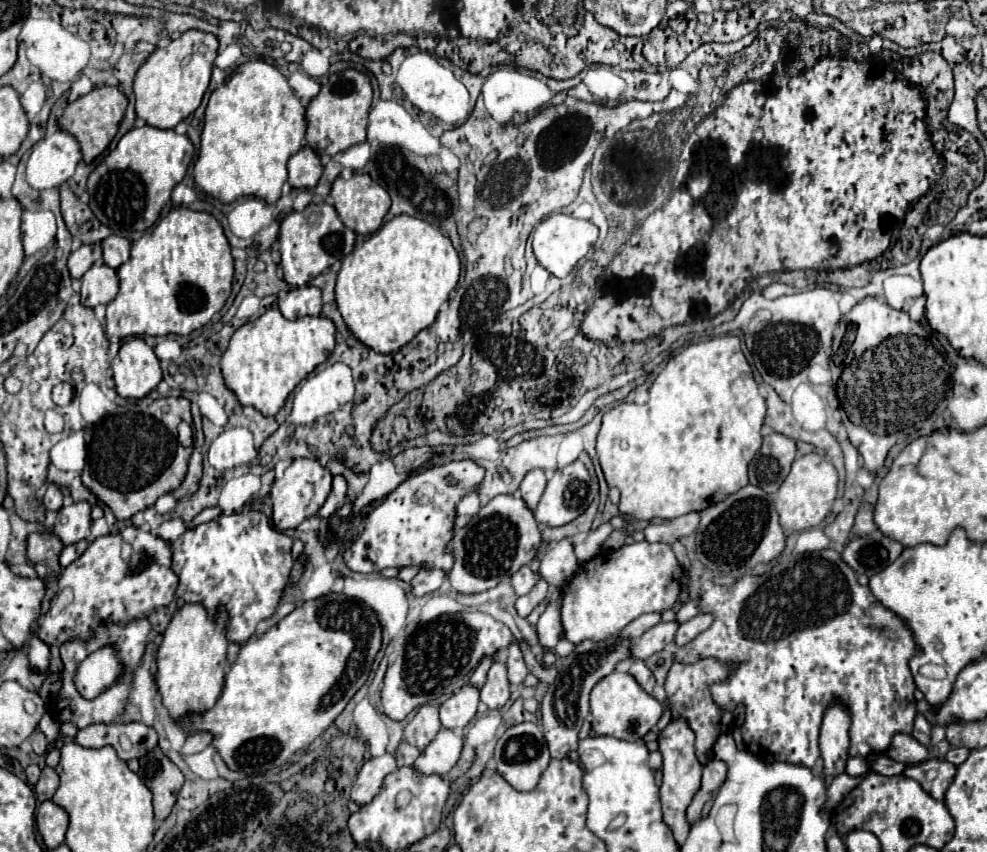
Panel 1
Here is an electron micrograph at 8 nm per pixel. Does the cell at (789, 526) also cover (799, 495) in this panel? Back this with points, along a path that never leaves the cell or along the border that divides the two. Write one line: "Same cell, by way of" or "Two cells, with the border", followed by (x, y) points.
Same cell, by way of (787, 516)

